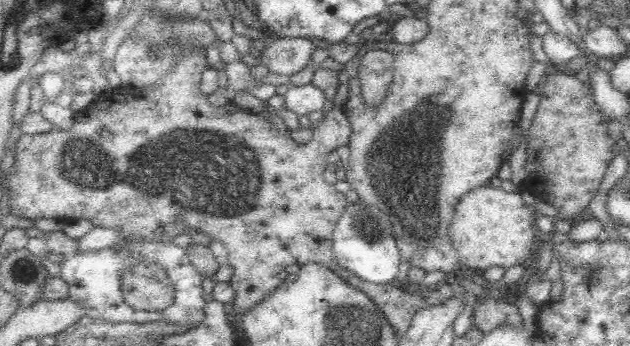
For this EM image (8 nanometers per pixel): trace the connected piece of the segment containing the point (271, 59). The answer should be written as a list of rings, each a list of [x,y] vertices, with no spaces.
[[[280,38],[269,39],[269,43],[258,54],[262,65],[267,66],[270,73],[292,76],[310,64],[310,56],[314,44],[310,39]]]

